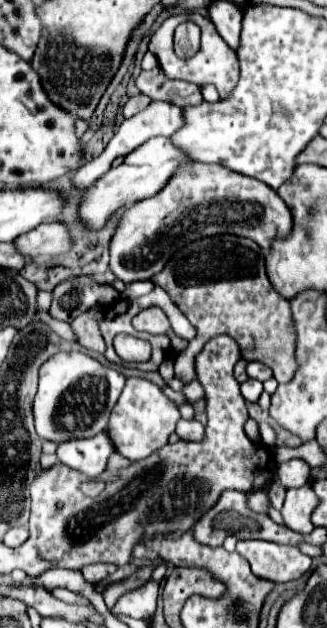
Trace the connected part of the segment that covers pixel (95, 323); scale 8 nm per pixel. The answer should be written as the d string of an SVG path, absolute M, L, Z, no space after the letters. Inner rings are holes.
M96 306L84 314L80 314L70 326L76 334L76 342L88 350L94 350L98 354L104 354L106 344L100 334L100 322L104 318L104 308Z

